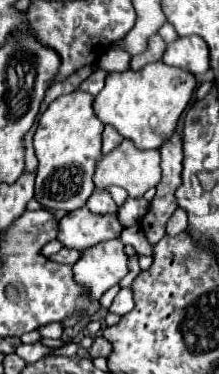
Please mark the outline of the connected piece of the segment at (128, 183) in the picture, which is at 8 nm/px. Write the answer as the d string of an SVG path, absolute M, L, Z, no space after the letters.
M125 139L119 147L97 161L93 181L97 189L119 185L129 197L143 197L147 189L161 181L159 151L137 149Z

